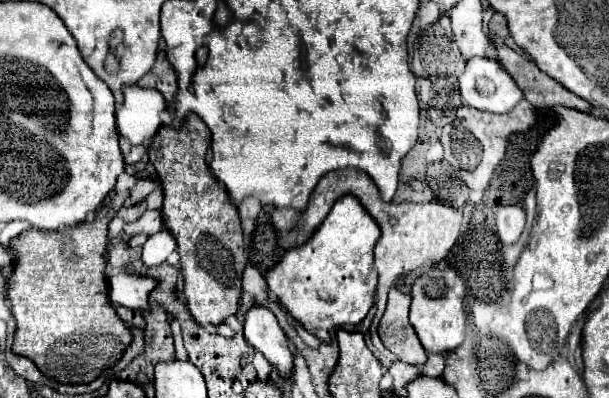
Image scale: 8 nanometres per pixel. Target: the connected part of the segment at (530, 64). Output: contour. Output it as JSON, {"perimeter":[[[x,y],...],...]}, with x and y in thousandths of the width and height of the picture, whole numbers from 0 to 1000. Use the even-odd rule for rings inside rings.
{"perimeter":[[[811,101],[808,111],[818,131],[814,141],[818,156],[824,161],[824,171],[831,171],[831,181],[837,181],[851,221],[857,221],[860,246],[877,271],[910,271],[920,261],[920,266],[933,266],[952,281],[969,276],[969,261],[962,261],[959,251],[949,251],[949,241],[943,241],[939,231],[929,231],[929,221],[923,221],[913,201],[903,201],[903,191],[897,191],[877,161],[877,151],[844,131],[821,101]]]}

